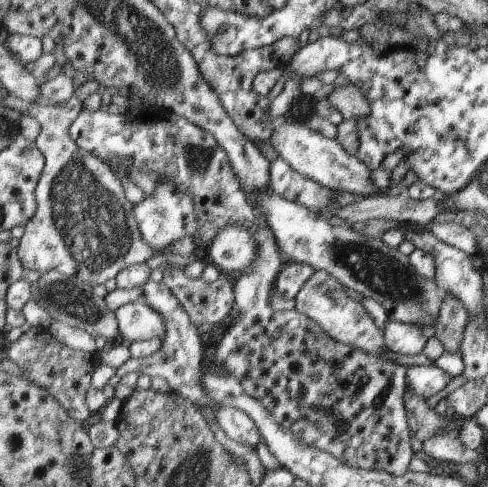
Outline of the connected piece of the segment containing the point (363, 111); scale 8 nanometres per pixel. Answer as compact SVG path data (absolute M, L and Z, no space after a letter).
M351 85L335 86L326 96L329 106L335 108L342 120L361 120L369 114L369 102L363 94L355 93Z

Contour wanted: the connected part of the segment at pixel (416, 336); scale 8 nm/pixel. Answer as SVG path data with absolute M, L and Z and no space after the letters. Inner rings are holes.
M387 320L383 326L385 347L393 354L415 356L421 353L427 339L427 334L414 324Z

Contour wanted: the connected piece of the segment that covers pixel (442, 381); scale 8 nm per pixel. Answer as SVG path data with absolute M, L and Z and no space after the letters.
M437 366L406 367L406 388L411 394L421 396L423 400L443 390L451 378L452 376Z

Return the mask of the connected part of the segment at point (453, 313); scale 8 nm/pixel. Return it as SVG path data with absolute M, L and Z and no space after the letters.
M451 294L444 295L433 326L435 330L433 335L439 340L445 352L459 350L466 319L467 312L465 312L463 304L457 298L453 298Z

